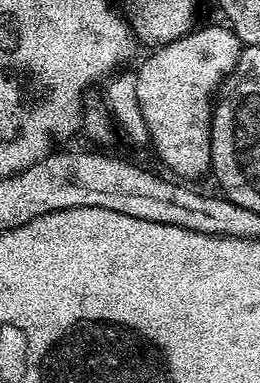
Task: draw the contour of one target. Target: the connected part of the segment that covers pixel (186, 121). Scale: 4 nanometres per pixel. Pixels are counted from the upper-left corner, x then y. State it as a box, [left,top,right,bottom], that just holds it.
[132,24,244,182]

